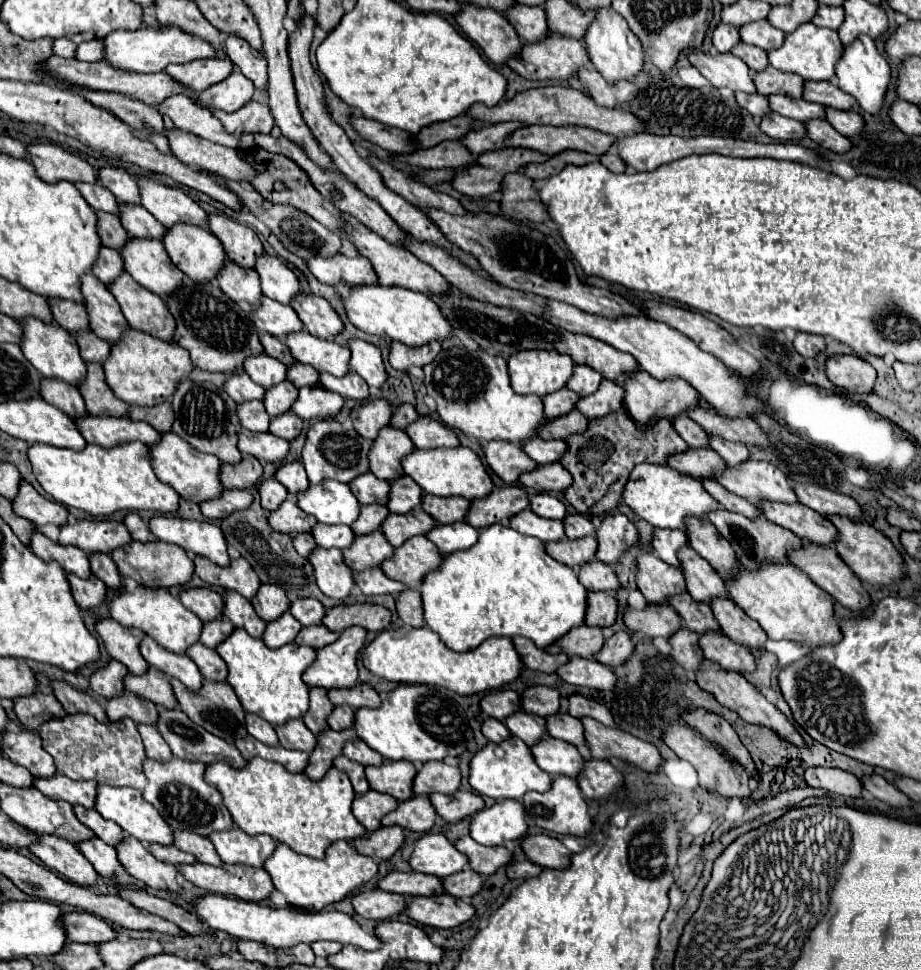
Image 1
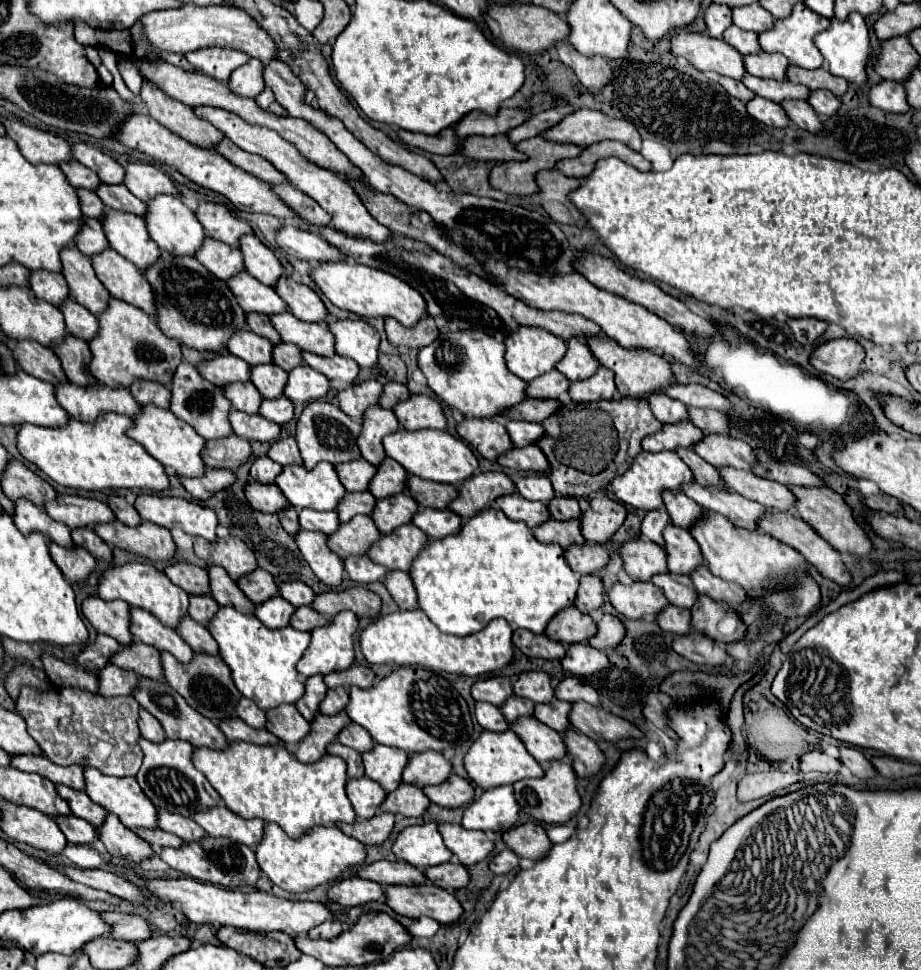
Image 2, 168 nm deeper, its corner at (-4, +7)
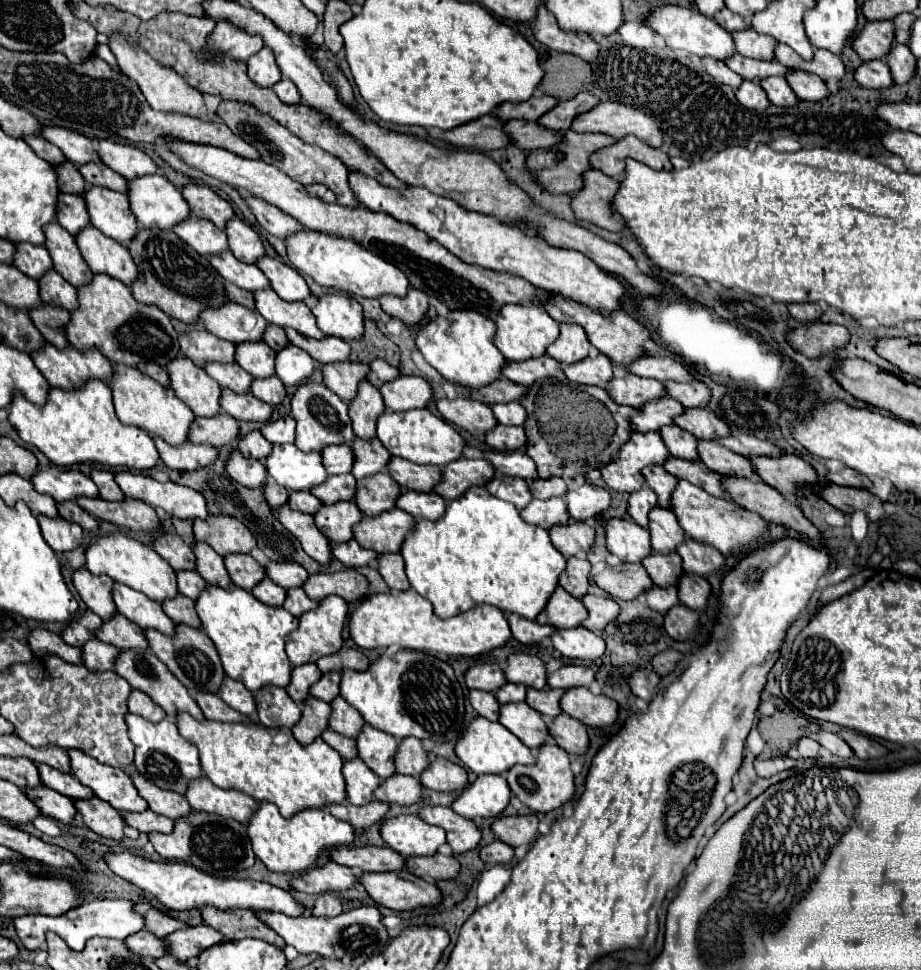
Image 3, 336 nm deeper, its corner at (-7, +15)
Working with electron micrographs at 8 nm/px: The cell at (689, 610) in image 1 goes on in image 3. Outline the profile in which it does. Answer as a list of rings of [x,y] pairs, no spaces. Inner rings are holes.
[[[652,553],[642,559],[654,585],[676,585],[678,573],[682,573],[682,559],[672,553]]]

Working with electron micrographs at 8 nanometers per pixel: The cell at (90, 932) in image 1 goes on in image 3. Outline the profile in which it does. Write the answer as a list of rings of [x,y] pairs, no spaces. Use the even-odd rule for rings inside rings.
[[[140,903],[140,905],[136,905],[134,909],[138,909],[138,911],[146,917],[146,929],[148,929],[150,933],[154,933],[156,937],[160,937],[160,939],[162,939],[162,937],[168,937],[170,933],[174,933],[174,931],[178,931],[178,929],[186,929],[186,927],[188,927],[188,923],[178,921],[178,919],[174,919],[174,917],[162,913],[162,911],[158,911],[158,909],[152,907],[150,903]]]

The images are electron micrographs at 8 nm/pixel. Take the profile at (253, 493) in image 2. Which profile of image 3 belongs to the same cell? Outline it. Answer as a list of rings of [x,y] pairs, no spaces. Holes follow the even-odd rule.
[[[234,449],[228,459],[224,461],[224,467],[226,467],[226,473],[238,481],[240,485],[246,485],[246,487],[262,487],[266,483],[266,467],[262,465],[262,461],[256,461],[256,459],[248,459],[244,457],[238,449]]]

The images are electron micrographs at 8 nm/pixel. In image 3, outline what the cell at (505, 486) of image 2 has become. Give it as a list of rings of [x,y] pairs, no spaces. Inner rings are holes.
[[[460,457],[458,461],[442,467],[442,479],[434,487],[434,493],[446,501],[454,501],[472,485],[486,485],[490,477],[494,477],[494,467],[486,459]]]

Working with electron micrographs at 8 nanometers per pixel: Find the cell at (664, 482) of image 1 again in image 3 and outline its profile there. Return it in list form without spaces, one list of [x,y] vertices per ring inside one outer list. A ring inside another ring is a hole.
[[[632,431],[630,439],[618,449],[616,455],[612,455],[610,463],[600,469],[600,475],[610,489],[632,493],[644,485],[640,469],[646,465],[662,465],[666,457],[668,449],[660,433]]]

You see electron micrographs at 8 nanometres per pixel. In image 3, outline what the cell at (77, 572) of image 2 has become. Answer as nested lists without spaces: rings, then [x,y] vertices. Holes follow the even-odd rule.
[[[38,515],[38,523],[42,529],[42,537],[44,541],[56,551],[70,551],[74,547],[80,545],[82,541],[82,527],[78,527],[72,521],[66,521],[62,517],[46,517],[46,515]]]

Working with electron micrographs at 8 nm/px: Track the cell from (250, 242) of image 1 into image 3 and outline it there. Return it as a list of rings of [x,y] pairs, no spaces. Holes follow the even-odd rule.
[[[184,185],[182,187],[182,197],[186,199],[190,211],[196,217],[212,221],[218,229],[224,229],[226,221],[234,215],[230,203],[224,201],[222,197],[218,197],[208,187],[202,187],[202,185]]]

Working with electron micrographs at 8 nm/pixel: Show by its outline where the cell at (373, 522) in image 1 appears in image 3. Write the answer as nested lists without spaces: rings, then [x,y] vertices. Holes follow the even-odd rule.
[[[352,473],[348,475],[336,475],[336,477],[328,477],[324,481],[324,485],[316,485],[310,489],[310,493],[318,499],[322,499],[322,503],[338,503],[338,501],[352,501],[354,497],[354,489],[356,489],[356,479],[352,477]]]

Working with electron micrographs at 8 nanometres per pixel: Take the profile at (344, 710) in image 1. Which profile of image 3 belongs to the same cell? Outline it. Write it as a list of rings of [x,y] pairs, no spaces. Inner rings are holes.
[[[328,671],[324,673],[312,687],[310,687],[310,695],[330,703],[336,695],[340,693],[340,673],[338,671]]]

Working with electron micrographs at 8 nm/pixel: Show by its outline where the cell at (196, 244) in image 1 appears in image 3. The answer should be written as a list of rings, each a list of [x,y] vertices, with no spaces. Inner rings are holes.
[[[158,173],[128,181],[126,195],[138,225],[146,229],[172,229],[190,213],[180,189]]]

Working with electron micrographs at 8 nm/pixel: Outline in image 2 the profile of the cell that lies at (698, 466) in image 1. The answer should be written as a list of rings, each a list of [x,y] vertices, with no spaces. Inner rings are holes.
[[[683,421],[683,425],[663,425],[663,433],[655,433],[643,439],[643,451],[661,453],[661,451],[675,451],[679,447],[695,447],[703,441],[703,433],[695,429],[691,421]]]

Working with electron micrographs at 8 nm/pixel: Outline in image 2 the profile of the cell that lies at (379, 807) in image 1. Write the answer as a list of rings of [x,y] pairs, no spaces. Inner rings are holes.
[[[369,777],[363,779],[351,779],[347,783],[347,795],[351,799],[351,805],[359,819],[371,819],[387,793],[381,789],[377,781],[371,781]]]

